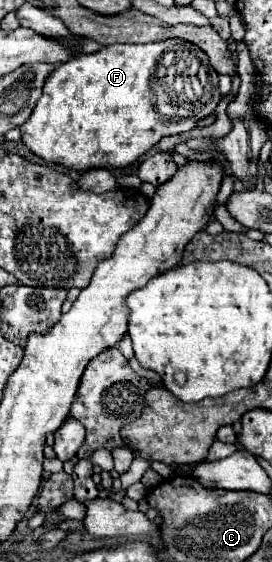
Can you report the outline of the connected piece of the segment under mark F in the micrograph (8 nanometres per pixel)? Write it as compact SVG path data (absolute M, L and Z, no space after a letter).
M177 38L149 44L111 44L93 54L77 54L53 70L45 80L43 94L31 118L21 126L21 140L43 160L73 170L129 166L163 136L193 130L195 122L211 114L221 102L217 90L219 76L209 64L207 54L199 46Z

